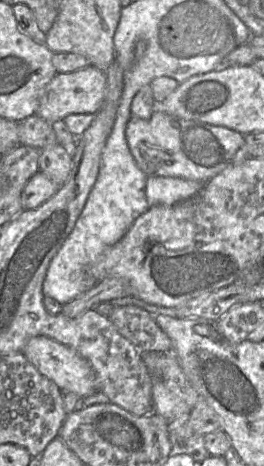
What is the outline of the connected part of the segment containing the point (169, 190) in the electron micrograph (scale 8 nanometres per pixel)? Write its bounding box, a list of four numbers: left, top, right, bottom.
[145,176,206,207]

